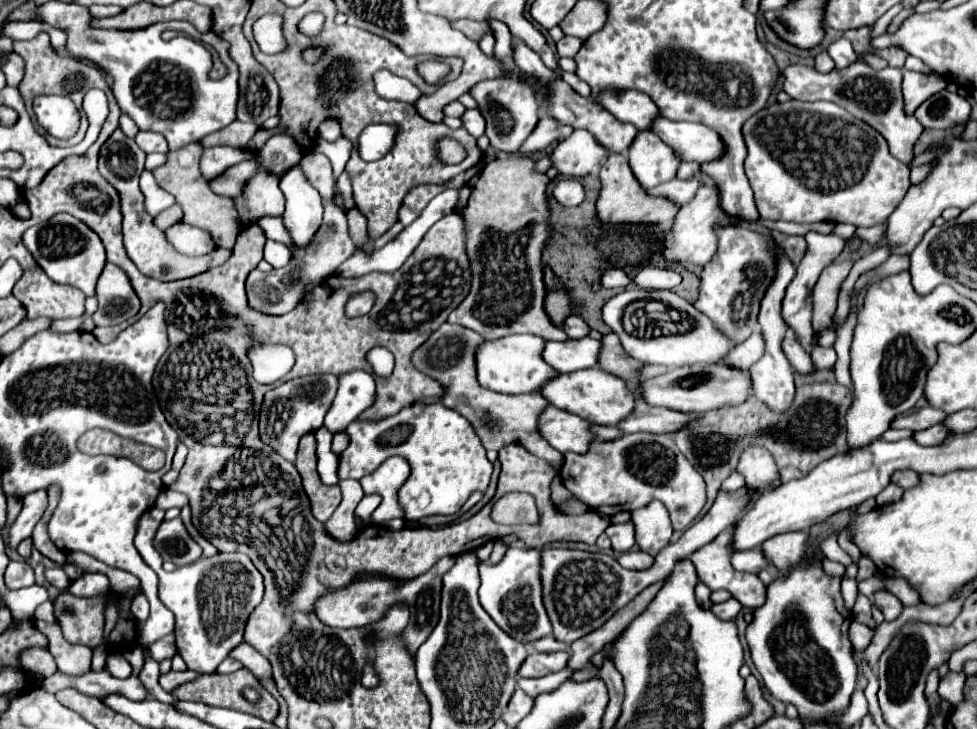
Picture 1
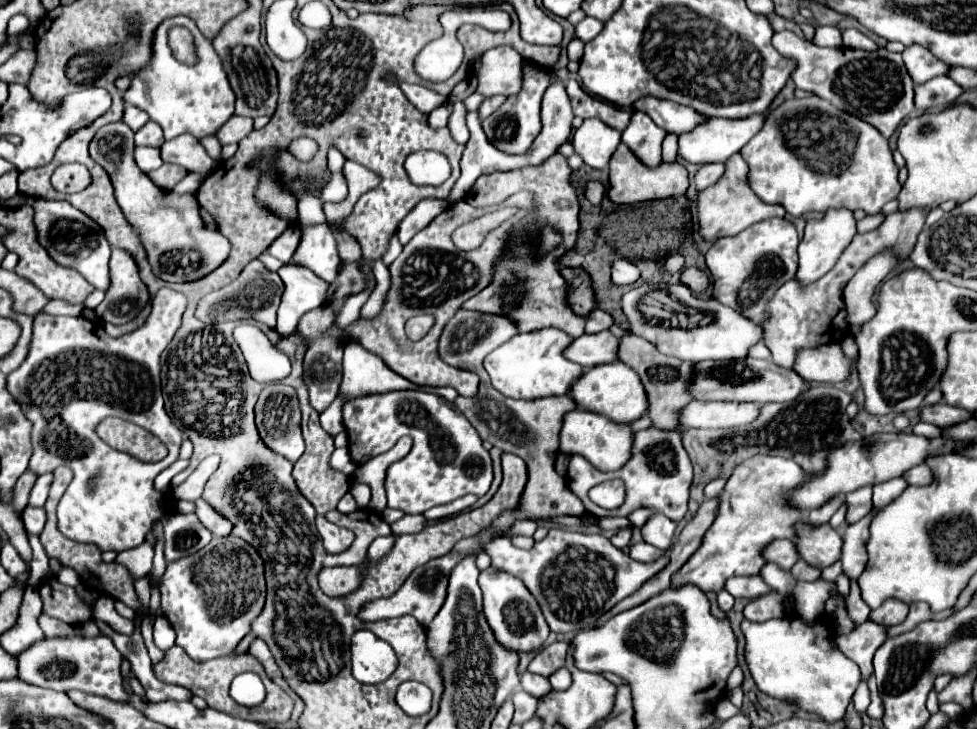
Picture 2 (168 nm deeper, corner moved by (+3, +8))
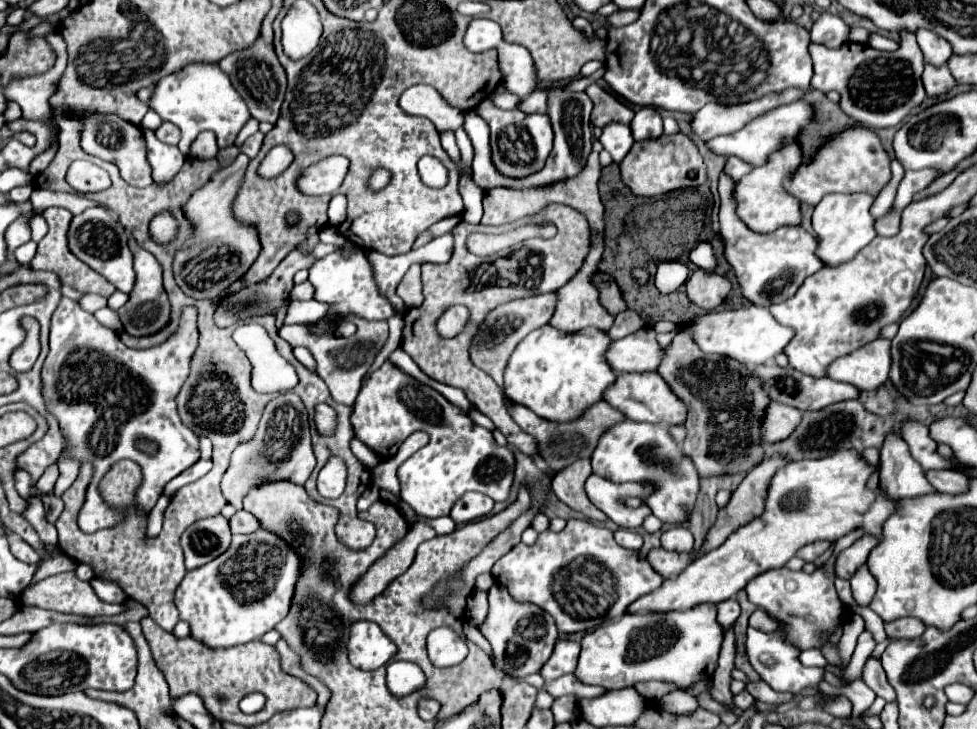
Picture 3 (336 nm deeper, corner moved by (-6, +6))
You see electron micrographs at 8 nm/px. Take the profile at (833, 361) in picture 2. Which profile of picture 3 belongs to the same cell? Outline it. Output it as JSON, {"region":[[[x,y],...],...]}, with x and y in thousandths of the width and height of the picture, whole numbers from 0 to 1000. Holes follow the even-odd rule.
{"region":[[[898,464],[887,475],[857,491],[849,502],[849,519],[873,527],[881,535],[896,535],[908,524],[912,505],[912,466]]]}

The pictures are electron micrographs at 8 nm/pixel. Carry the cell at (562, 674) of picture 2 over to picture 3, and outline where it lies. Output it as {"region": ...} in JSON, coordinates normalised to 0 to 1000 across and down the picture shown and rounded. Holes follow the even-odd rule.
{"region":[[[580,925],[562,937],[560,948],[567,959],[581,952],[588,952],[594,959],[605,959],[618,952],[621,947],[615,941],[597,938],[589,930],[588,925]]]}

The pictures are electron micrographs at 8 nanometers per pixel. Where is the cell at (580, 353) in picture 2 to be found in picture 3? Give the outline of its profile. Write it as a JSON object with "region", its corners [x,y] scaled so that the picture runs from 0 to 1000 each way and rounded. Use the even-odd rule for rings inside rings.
{"region":[[[658,450],[642,464],[629,466],[621,483],[621,494],[632,510],[664,510],[672,508],[679,494],[679,475],[672,469],[668,450]]]}

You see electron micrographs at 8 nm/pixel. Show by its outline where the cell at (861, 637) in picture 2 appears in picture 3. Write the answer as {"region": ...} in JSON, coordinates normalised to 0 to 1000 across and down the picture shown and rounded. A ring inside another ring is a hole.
{"region":[[[889,903],[885,916],[883,916],[883,933],[885,938],[902,957],[906,957],[906,963],[914,963],[916,960],[916,947],[912,944],[912,938],[908,936],[908,927],[904,922],[904,914],[900,905]]]}

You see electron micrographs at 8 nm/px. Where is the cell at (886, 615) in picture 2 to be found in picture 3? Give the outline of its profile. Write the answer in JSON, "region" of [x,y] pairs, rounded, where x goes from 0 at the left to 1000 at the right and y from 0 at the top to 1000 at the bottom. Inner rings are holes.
{"region":[[[920,848],[906,856],[906,867],[914,878],[937,878],[947,867],[947,856],[939,848]]]}

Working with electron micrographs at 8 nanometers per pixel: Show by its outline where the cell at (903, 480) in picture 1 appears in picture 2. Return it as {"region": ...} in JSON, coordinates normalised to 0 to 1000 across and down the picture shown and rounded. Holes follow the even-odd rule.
{"region":[[[942,636],[942,639],[936,639],[936,645],[929,645],[925,650],[927,661],[929,664],[936,664],[936,667],[948,667],[954,661],[954,647],[948,636]]]}

